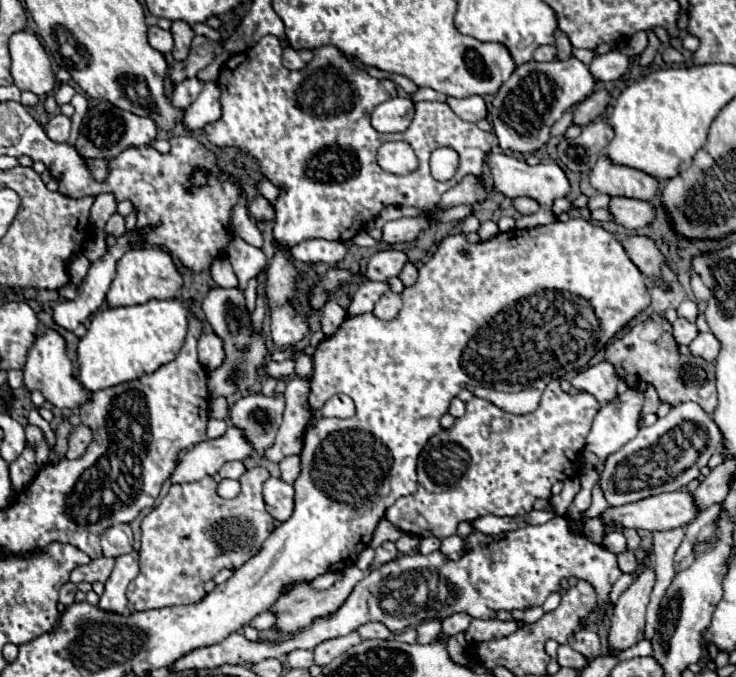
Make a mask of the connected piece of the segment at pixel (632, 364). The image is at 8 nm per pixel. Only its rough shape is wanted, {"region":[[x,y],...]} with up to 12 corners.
{"region":[[655,316],[607,348],[629,388],[717,408],[713,364],[681,356]]}

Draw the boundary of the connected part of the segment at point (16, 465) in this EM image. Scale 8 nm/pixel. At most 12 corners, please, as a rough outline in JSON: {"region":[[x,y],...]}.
{"region":[[27,444],[11,468],[11,482],[21,492],[39,472],[35,448]]}

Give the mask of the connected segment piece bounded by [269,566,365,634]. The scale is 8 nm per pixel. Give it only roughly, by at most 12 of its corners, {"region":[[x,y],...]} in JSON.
{"region":[[349,566],[327,590],[283,588],[275,630],[295,634],[337,612],[365,574]]}

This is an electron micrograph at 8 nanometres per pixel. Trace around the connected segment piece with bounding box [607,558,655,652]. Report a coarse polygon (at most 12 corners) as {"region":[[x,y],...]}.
{"region":[[651,560],[619,596],[607,644],[621,652],[643,640],[655,586]]}

